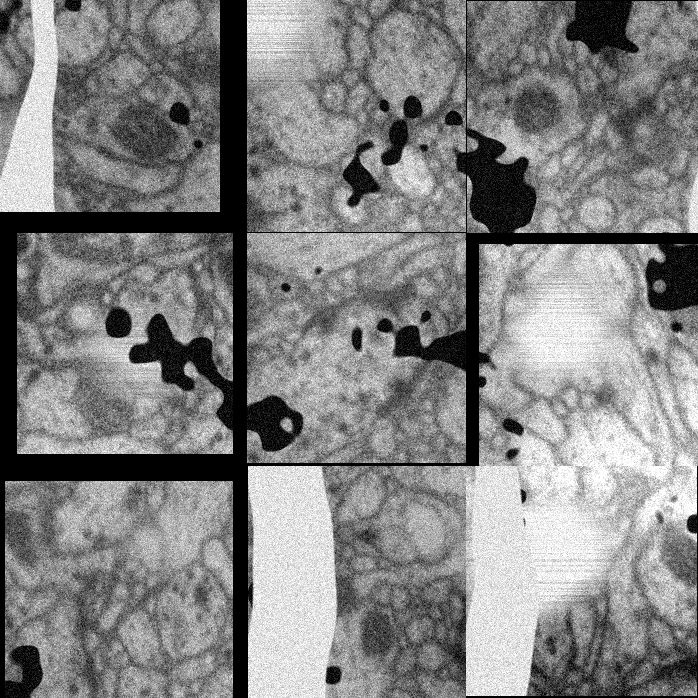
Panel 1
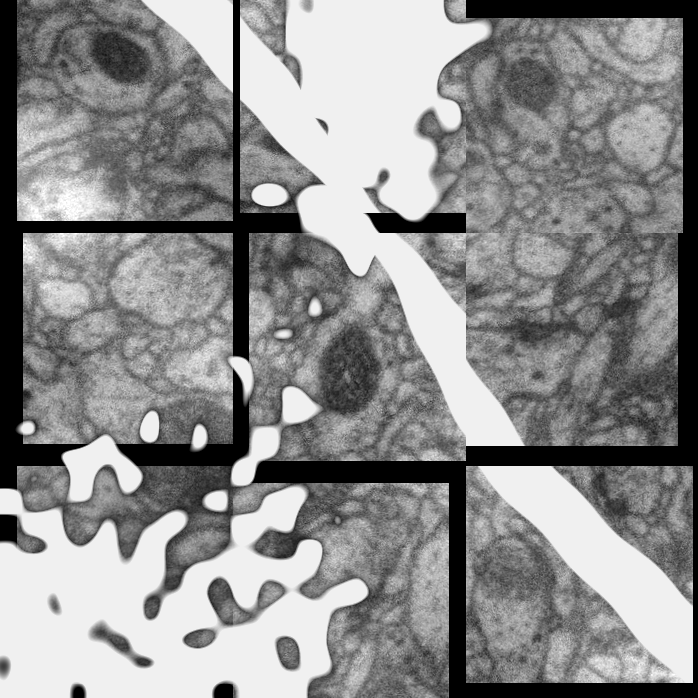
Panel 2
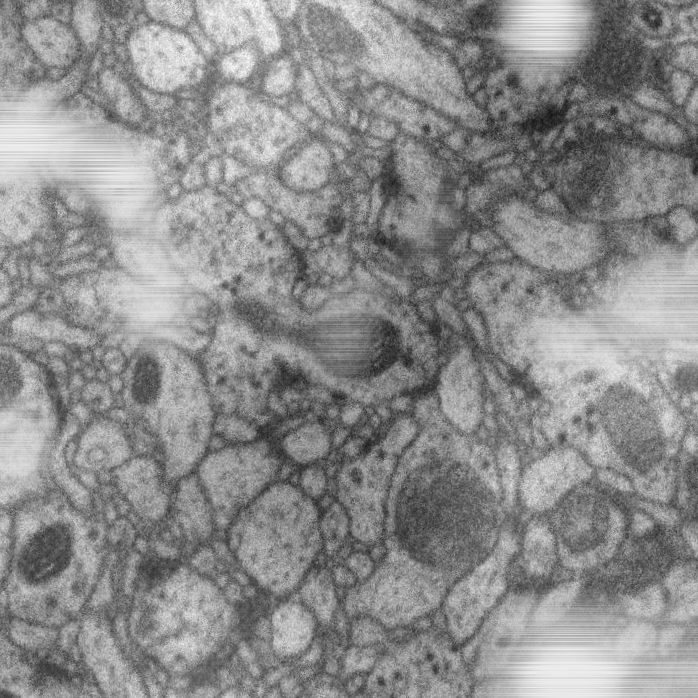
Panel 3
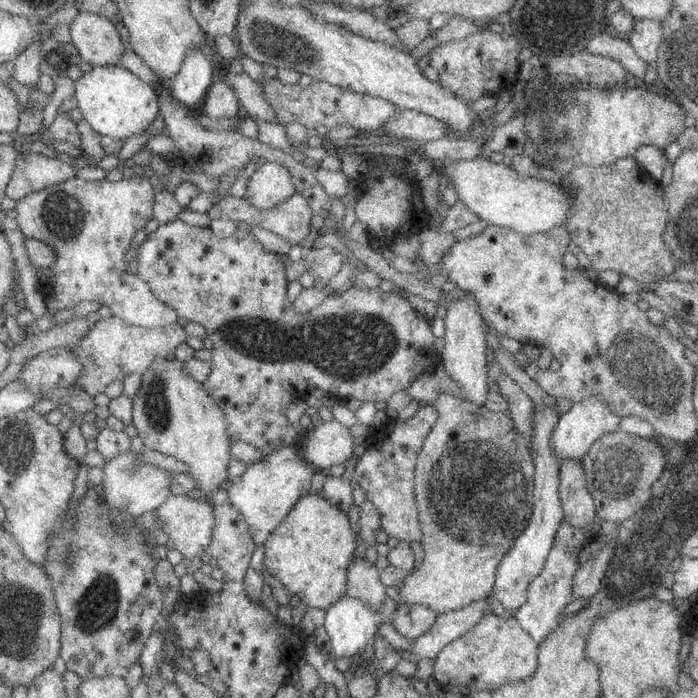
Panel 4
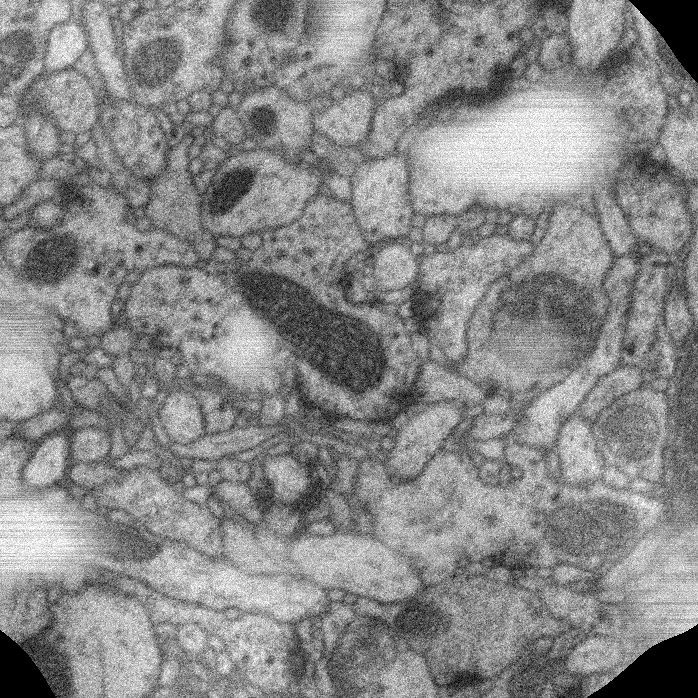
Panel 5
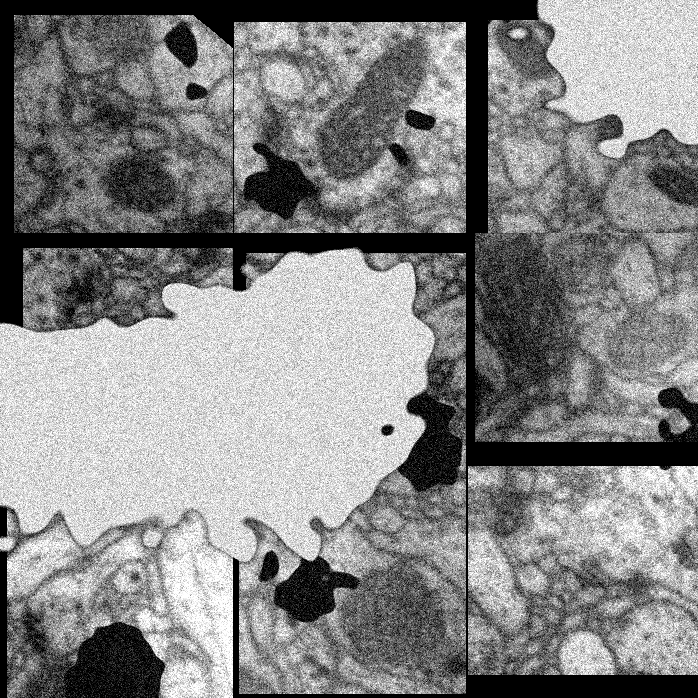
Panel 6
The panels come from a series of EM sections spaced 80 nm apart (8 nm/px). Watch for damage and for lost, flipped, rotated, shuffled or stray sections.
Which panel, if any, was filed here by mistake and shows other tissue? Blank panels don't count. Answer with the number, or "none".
none

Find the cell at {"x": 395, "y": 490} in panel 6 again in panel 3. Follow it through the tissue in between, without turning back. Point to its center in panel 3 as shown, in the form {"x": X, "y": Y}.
{"x": 318, "y": 590}

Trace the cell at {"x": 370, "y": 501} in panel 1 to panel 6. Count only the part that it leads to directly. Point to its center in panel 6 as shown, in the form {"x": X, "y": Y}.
{"x": 125, "y": 197}

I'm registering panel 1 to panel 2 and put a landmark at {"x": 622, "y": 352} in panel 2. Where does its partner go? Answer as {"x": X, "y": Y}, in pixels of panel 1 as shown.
{"x": 45, "y": 569}

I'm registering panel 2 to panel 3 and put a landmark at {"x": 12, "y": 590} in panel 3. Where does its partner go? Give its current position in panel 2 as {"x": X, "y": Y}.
{"x": 86, "y": 31}

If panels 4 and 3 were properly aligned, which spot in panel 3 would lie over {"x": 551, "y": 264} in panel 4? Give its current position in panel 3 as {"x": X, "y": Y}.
{"x": 564, "y": 305}

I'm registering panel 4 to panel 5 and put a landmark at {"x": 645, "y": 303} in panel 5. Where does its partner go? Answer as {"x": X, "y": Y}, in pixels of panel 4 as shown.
{"x": 545, "y": 577}

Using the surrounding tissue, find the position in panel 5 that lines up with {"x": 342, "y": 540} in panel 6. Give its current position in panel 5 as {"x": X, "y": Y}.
{"x": 569, "y": 237}

